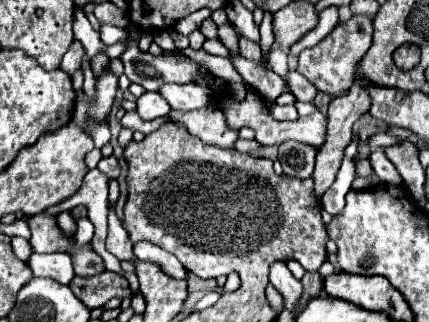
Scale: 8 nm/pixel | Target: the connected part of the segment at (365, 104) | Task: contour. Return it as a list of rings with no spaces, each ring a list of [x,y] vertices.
[[[355,80],[355,84],[351,86],[351,90],[347,92],[347,96],[337,96],[331,100],[329,104],[329,114],[327,114],[327,134],[325,134],[325,142],[317,148],[317,158],[315,158],[315,172],[313,172],[313,182],[315,182],[315,196],[323,196],[325,190],[333,184],[341,160],[343,160],[343,150],[347,148],[347,144],[351,142],[353,136],[353,124],[355,120],[365,114],[369,110],[369,96],[365,92],[365,88],[359,84],[359,80]]]

